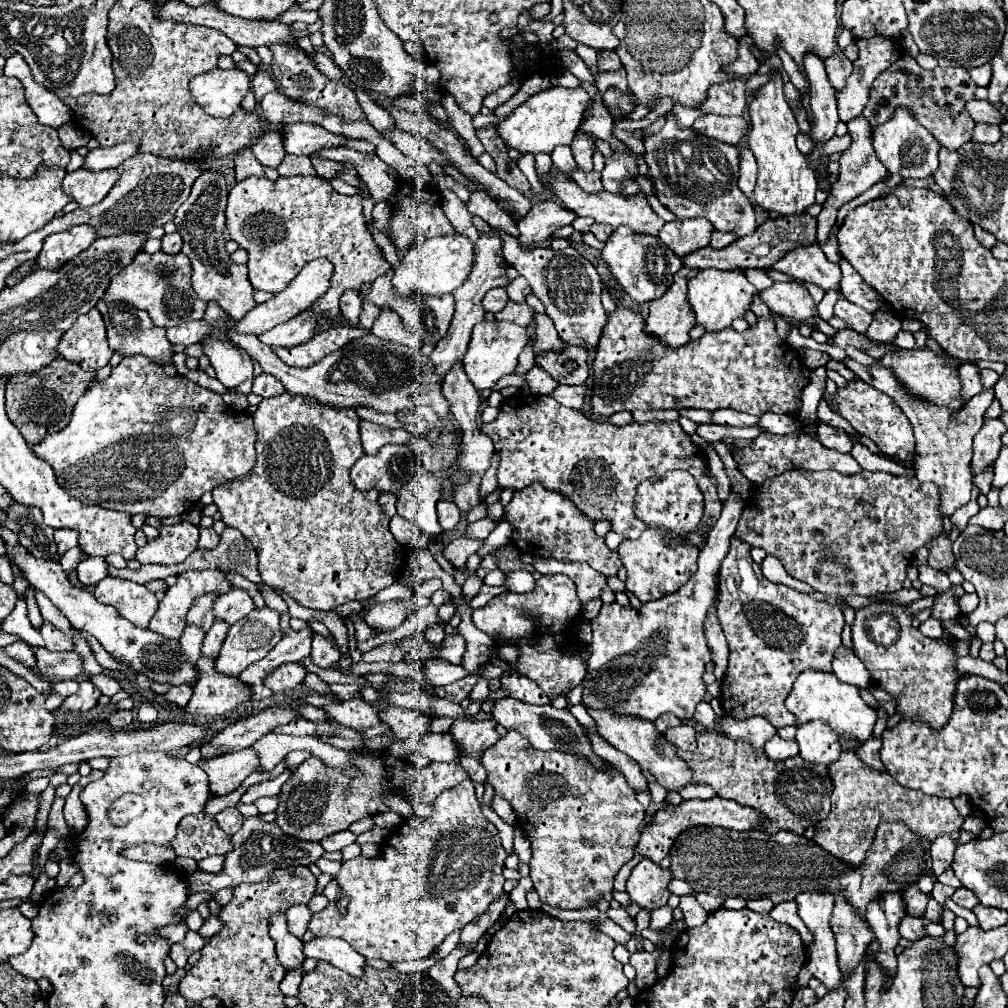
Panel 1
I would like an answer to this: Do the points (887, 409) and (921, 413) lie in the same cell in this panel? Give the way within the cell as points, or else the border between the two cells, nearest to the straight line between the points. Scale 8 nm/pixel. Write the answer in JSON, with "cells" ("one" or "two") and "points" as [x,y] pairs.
{"cells":"two","points":[[859,379],[893,398],[894,402],[898,404],[906,418],[910,421],[913,435],[915,436],[915,447],[917,448],[917,459],[910,464]]}

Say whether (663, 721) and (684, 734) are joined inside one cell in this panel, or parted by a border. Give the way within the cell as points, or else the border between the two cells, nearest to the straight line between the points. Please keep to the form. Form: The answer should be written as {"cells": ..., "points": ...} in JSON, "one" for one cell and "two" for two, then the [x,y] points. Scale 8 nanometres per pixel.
{"cells":"two","points":[[663,734],[664,732],[666,732],[668,728],[674,728],[674,726],[680,726],[680,724],[683,723]]}

